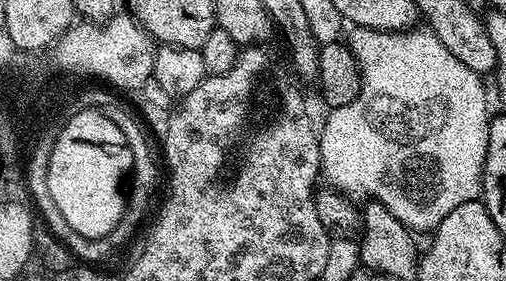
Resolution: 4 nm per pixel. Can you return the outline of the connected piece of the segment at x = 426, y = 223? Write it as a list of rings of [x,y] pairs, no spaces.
[[[357,27],[352,33],[350,40],[352,54],[356,57],[356,62],[360,68],[360,90],[358,95],[346,107],[338,107],[331,110],[327,115],[328,122],[324,125],[324,130],[319,130],[320,138],[320,167],[323,176],[328,176],[328,181],[332,185],[340,188],[341,194],[349,198],[364,197],[382,203],[394,219],[398,219],[406,228],[412,230],[413,234],[431,234],[454,211],[454,207],[462,207],[462,203],[479,201],[482,197],[484,187],[484,164],[486,163],[486,147],[488,146],[488,123],[490,112],[488,113],[488,97],[484,94],[485,78],[481,74],[470,71],[466,63],[461,63],[459,59],[454,59],[446,47],[433,35],[431,29],[427,27],[413,27],[403,33],[383,33]]]

